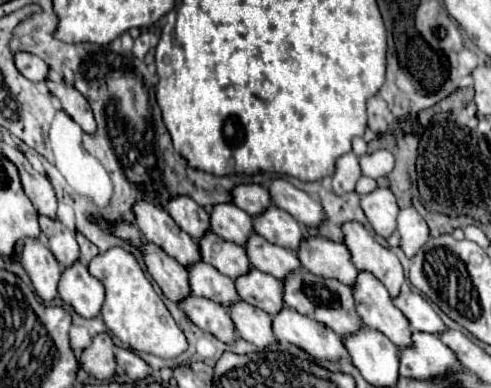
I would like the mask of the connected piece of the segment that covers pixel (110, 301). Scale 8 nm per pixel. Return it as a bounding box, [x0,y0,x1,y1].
[89,248,187,358]

